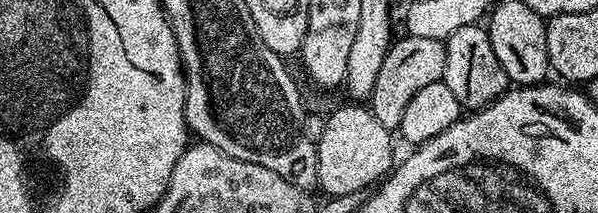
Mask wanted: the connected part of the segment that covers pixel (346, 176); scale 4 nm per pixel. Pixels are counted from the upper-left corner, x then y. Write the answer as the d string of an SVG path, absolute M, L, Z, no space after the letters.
M349 103L325 117L322 137L317 146L317 185L329 197L351 195L376 186L394 168L394 134L368 107L361 103Z

